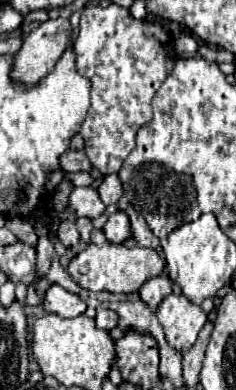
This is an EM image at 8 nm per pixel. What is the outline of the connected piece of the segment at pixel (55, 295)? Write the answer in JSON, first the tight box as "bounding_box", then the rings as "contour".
{"bounding_box":[42,285,86,317],"contour":[[[50,285],[50,289],[44,293],[42,305],[46,313],[56,313],[60,317],[78,317],[86,311],[86,303],[60,285]]]}

